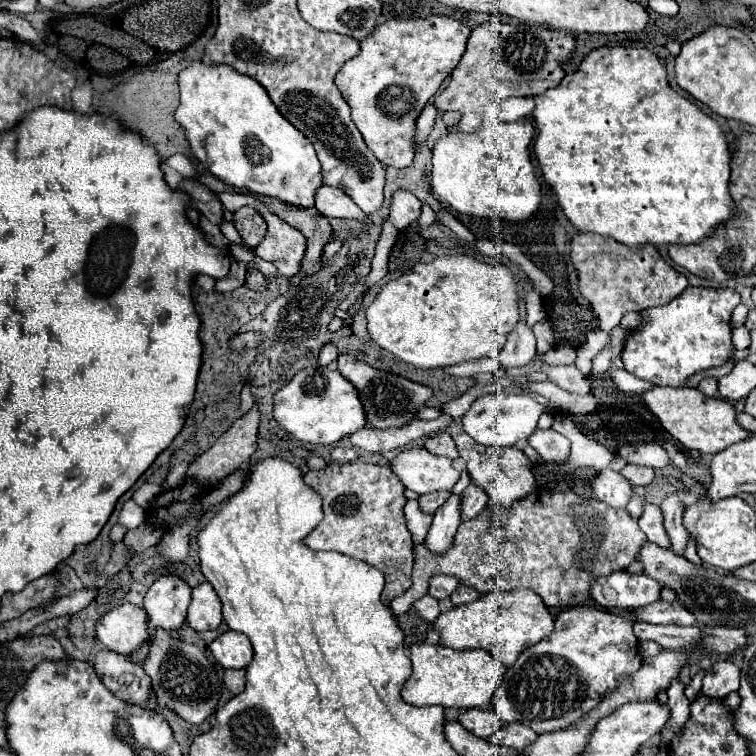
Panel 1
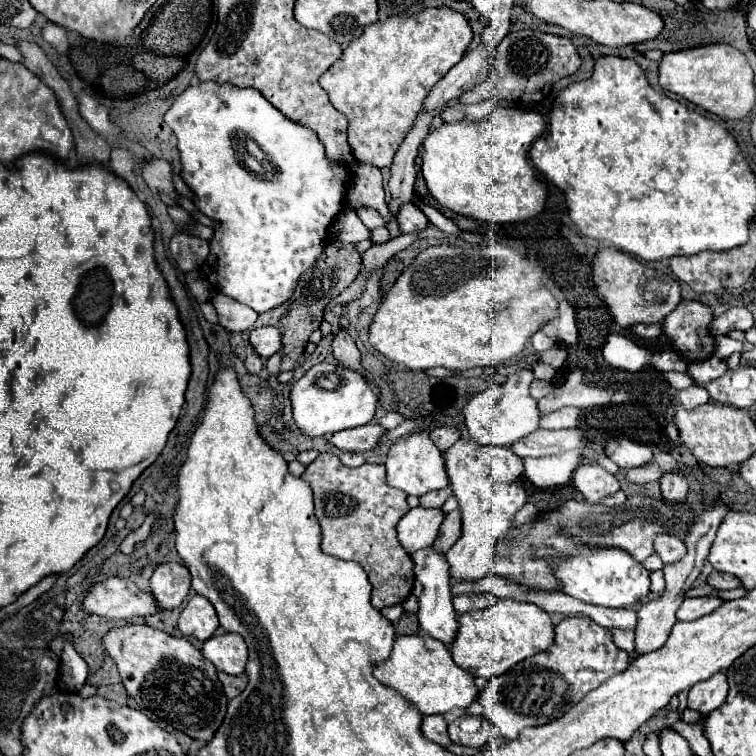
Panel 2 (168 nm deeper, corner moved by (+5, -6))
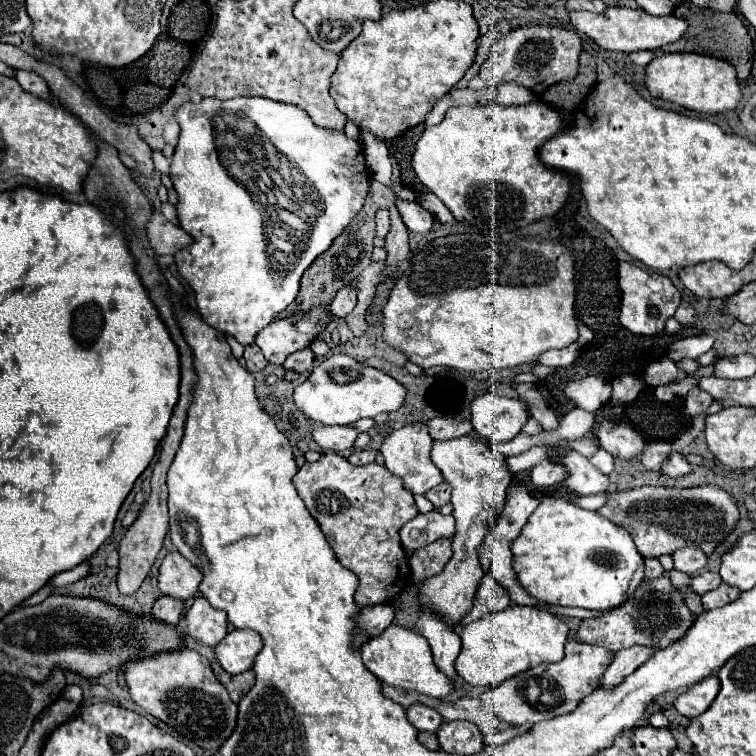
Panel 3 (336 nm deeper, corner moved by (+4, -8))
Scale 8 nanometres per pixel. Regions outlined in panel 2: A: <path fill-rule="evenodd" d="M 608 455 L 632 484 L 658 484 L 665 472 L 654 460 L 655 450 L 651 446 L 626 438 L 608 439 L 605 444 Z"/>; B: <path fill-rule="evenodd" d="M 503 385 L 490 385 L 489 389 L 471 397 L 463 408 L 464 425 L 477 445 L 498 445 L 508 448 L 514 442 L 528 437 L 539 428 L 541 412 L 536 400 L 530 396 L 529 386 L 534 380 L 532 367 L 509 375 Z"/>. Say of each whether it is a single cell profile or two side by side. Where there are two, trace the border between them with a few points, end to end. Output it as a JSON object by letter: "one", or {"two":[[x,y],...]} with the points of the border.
{"A":{"two":[[653,459],[641,465],[629,467],[625,471]]},"B":"one"}

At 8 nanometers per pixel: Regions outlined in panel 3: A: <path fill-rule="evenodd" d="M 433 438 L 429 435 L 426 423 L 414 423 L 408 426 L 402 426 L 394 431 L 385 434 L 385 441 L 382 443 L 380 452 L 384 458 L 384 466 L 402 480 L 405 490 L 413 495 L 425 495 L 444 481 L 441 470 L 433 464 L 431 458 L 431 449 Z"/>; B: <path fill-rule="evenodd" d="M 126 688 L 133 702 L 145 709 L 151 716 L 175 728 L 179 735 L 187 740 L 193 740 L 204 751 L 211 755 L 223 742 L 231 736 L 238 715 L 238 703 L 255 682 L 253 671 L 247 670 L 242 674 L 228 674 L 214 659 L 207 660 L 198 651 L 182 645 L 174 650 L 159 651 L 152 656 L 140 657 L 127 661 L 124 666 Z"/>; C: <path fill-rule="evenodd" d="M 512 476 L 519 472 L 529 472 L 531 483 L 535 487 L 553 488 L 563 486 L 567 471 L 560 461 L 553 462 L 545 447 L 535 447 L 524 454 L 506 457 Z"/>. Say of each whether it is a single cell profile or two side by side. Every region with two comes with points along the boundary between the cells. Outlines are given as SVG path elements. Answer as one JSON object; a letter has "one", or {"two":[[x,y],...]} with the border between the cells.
{"A":"one","B":{"two":[[210,661],[214,676],[225,688],[228,696],[237,703]]},"C":"one"}

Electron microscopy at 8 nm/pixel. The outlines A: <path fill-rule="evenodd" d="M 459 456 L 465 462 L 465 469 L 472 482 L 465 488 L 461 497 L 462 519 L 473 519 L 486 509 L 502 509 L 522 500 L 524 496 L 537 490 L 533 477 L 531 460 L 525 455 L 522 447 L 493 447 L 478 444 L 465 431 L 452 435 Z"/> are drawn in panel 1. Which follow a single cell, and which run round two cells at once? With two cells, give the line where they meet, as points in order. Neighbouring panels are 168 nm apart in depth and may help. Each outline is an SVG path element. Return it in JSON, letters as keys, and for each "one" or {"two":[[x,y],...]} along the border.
{"A":{"two":[[472,482],[477,483],[485,490],[488,496],[488,508]]}}

